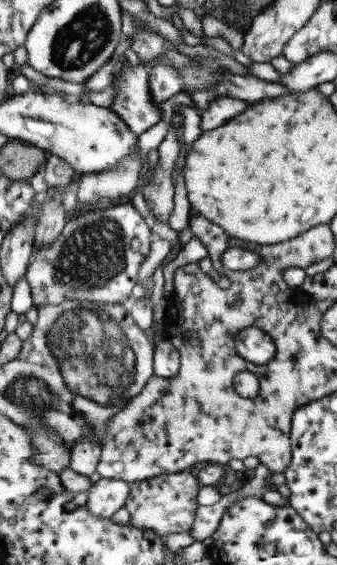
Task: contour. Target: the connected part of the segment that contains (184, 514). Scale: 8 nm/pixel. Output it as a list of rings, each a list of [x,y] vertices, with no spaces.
[[[192,470],[160,475],[141,483],[130,483],[130,486],[130,496],[124,507],[130,511],[134,527],[155,530],[165,538],[174,532],[188,532],[194,526],[201,505],[198,497],[202,485]]]

